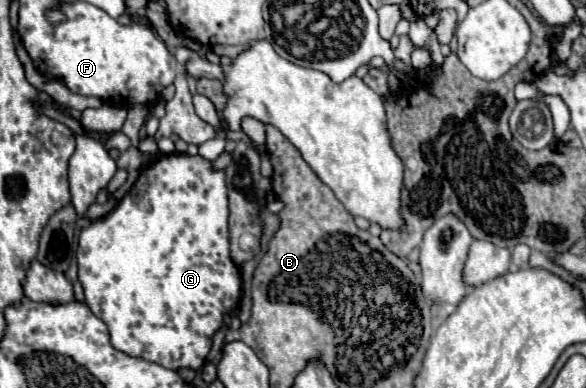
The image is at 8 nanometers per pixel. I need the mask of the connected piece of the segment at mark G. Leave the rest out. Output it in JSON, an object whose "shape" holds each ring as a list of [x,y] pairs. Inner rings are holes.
{"shape":[[[170,154],[156,160],[152,166],[144,168],[140,172],[140,178],[132,186],[132,190],[118,202],[118,206],[104,218],[94,220],[88,228],[82,230],[78,240],[78,280],[84,286],[84,294],[88,292],[88,306],[98,316],[110,332],[112,346],[116,350],[122,350],[130,356],[144,358],[148,362],[160,364],[170,370],[178,368],[192,368],[198,370],[204,366],[204,360],[212,346],[214,332],[222,326],[224,312],[232,312],[240,300],[240,270],[230,258],[228,252],[228,198],[226,198],[226,184],[224,184],[224,172],[212,170],[210,162],[202,156],[186,156],[186,154]]]}

